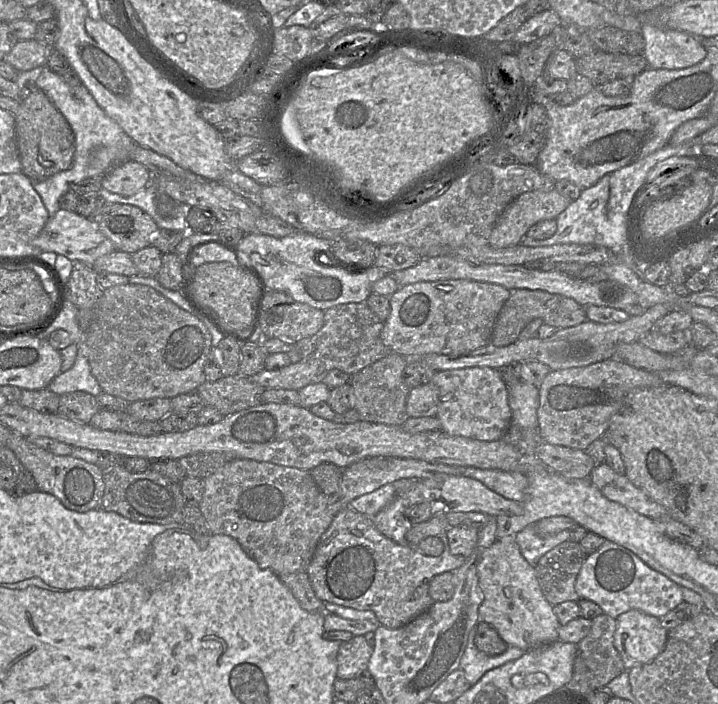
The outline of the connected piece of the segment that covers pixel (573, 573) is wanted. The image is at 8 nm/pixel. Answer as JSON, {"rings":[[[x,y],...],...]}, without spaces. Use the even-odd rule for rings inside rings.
{"rings":[[[567,540],[539,559],[535,566],[536,577],[544,597],[552,606],[580,600],[575,582],[586,556],[579,542]]]}

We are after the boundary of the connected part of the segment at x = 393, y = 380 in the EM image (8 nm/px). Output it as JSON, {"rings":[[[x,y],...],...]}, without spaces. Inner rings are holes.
{"rings":[[[392,352],[351,376],[349,383],[355,396],[354,409],[359,413],[361,421],[401,426],[409,419],[406,401],[411,389],[406,386],[403,379],[403,372],[407,364],[405,357]]]}

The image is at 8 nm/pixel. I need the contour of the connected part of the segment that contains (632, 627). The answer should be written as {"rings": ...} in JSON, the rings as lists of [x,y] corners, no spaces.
{"rings":[[[632,609],[616,620],[614,646],[625,670],[652,662],[664,650],[669,630],[661,625],[659,618]]]}

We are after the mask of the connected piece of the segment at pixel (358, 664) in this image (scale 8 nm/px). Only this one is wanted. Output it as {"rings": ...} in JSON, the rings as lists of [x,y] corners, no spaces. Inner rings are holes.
{"rings":[[[353,635],[353,638],[341,642],[337,654],[337,677],[352,679],[360,677],[367,669],[373,654],[373,647],[363,635]]]}

